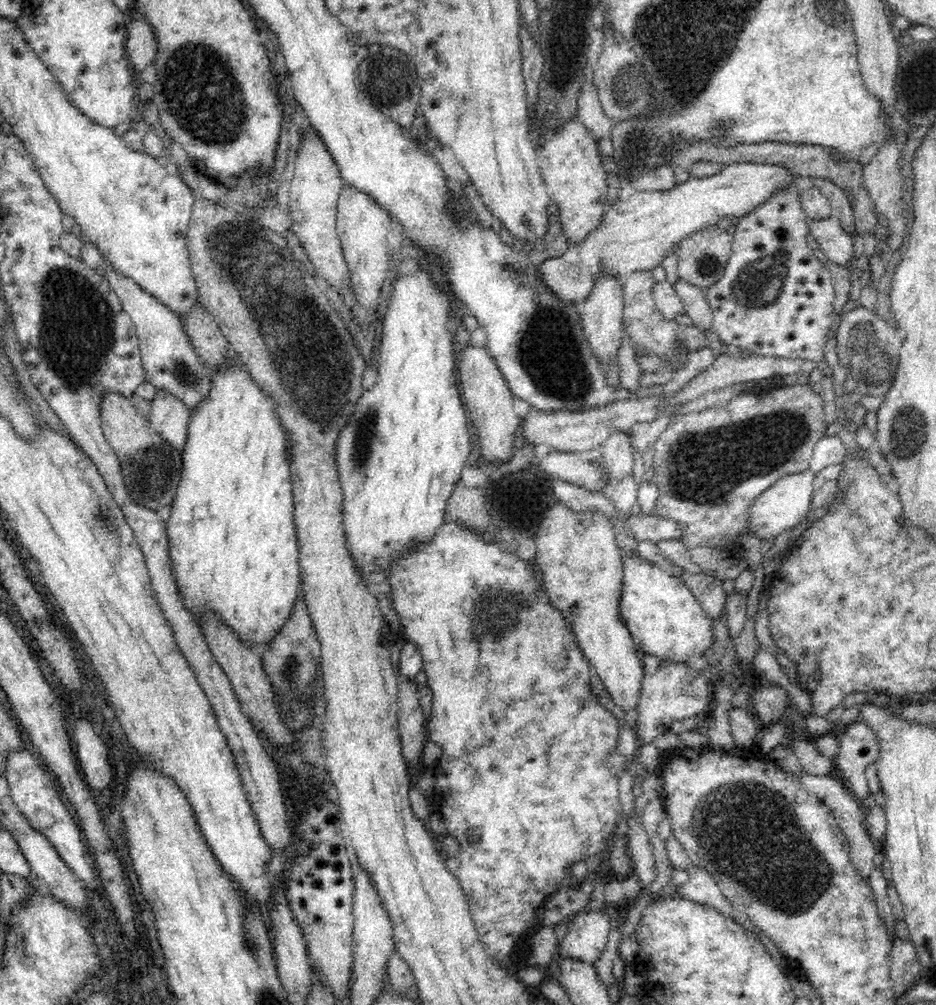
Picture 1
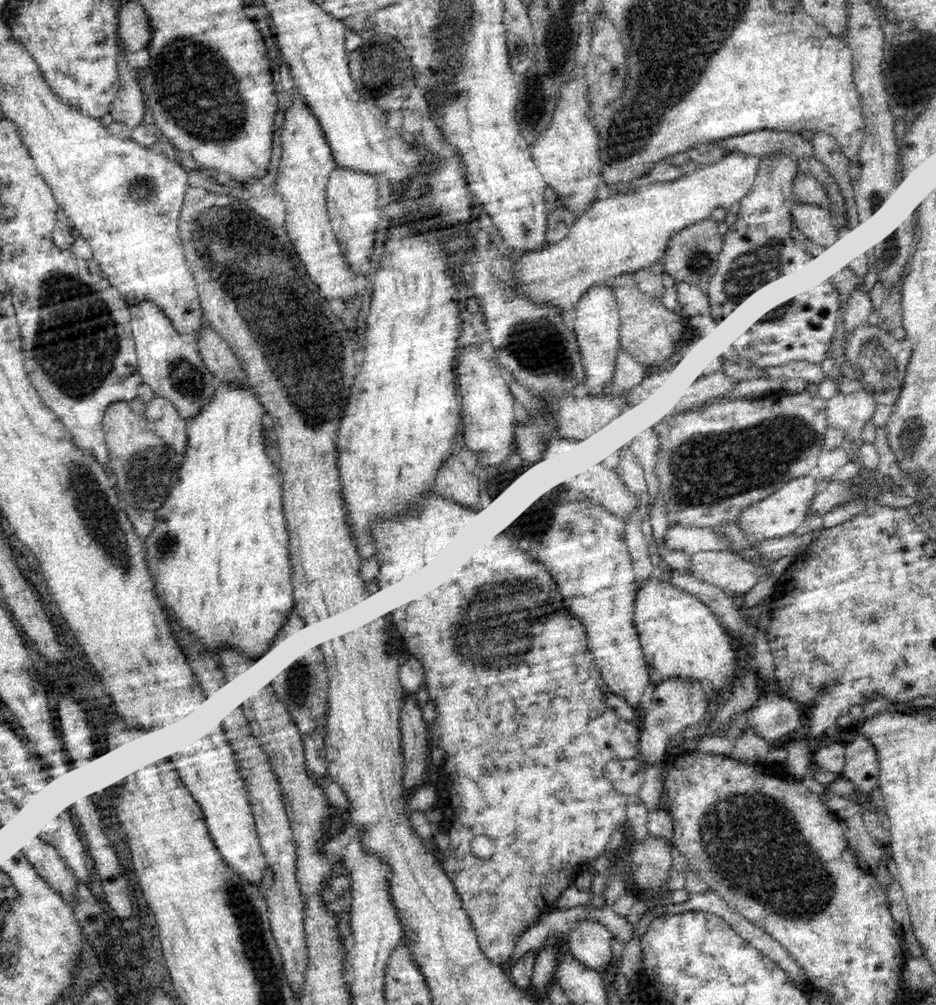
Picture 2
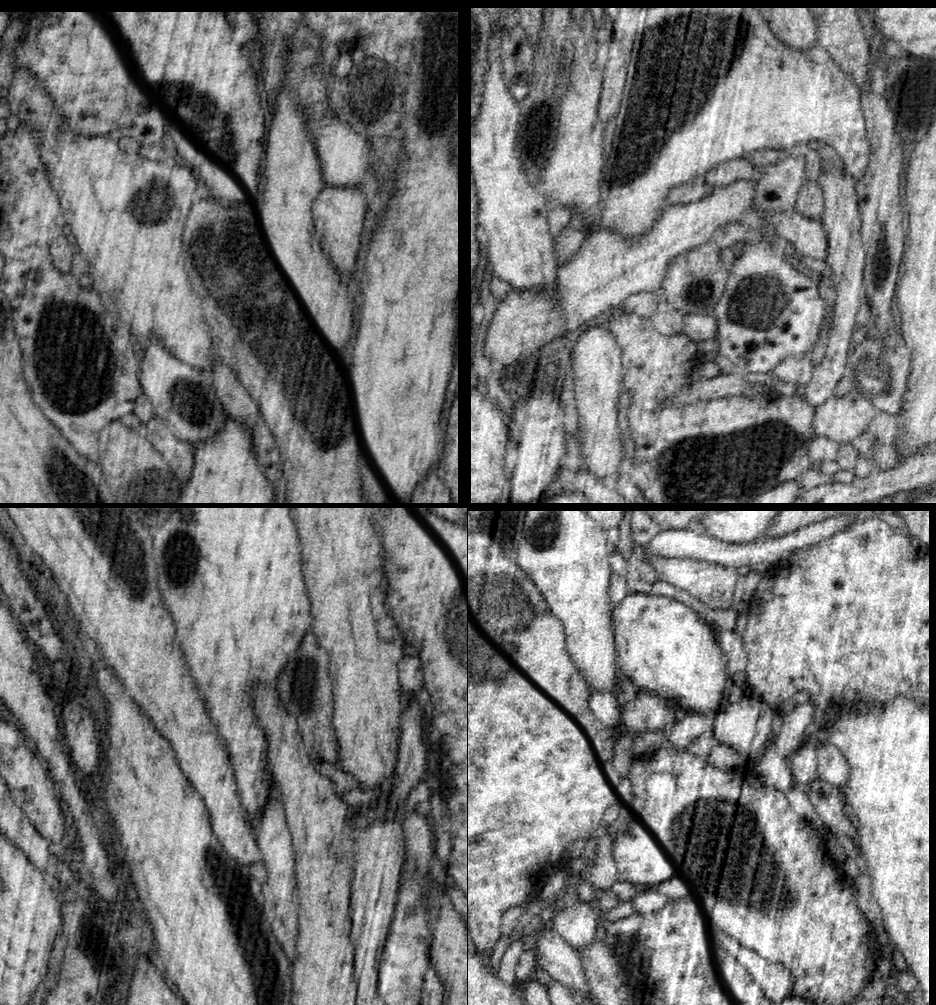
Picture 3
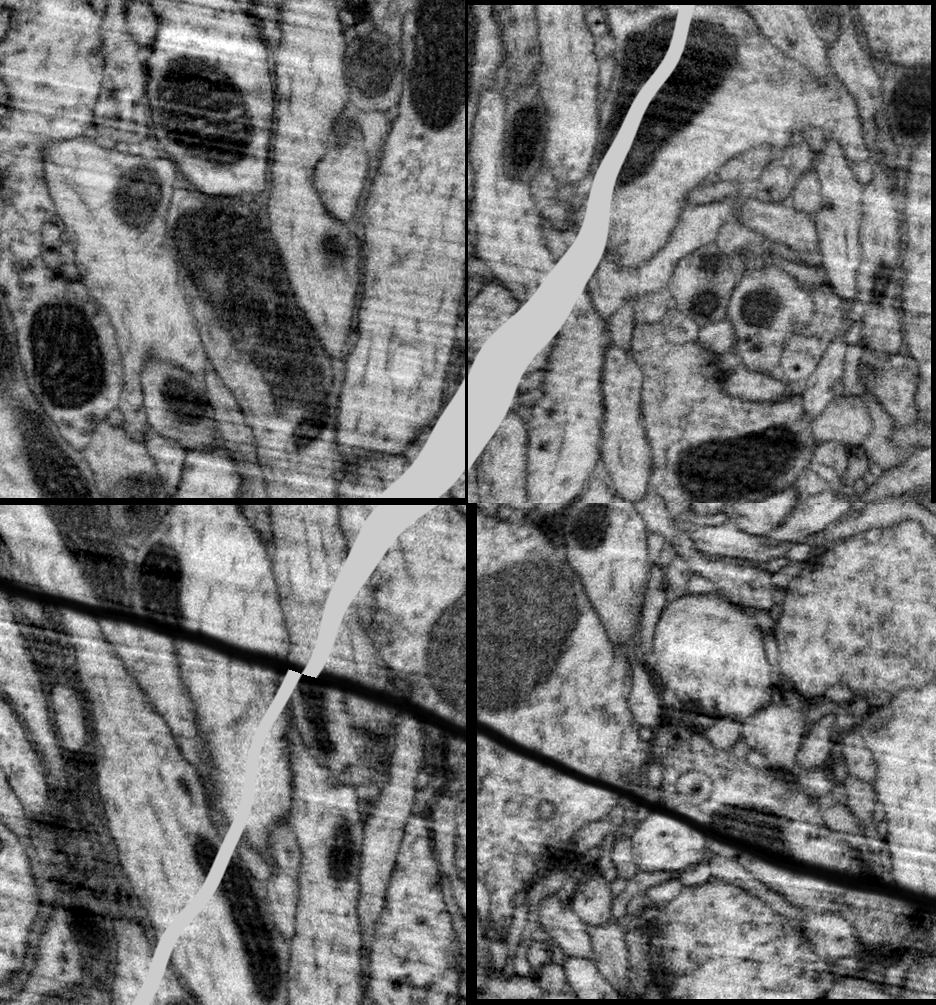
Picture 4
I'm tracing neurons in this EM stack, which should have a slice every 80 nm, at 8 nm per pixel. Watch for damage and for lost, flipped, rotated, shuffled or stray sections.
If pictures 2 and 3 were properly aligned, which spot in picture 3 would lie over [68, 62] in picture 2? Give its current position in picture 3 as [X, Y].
[86, 74]

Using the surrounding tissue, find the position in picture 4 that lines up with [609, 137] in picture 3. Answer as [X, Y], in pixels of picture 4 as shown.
[600, 129]

